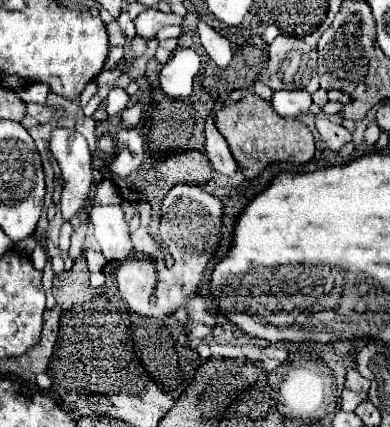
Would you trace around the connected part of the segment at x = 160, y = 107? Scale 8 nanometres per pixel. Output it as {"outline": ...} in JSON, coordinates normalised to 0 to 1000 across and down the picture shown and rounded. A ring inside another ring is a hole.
{"outline":[[[372,178],[351,183],[356,220],[367,230],[367,286],[351,295],[372,323],[372,370],[367,384],[341,407],[341,440],[367,454],[423,454],[423,445],[454,431],[531,431],[546,417],[546,389],[521,365],[526,361],[526,276],[551,248],[551,230],[526,215],[526,206],[495,206],[495,220],[469,234],[433,225],[413,230],[413,215],[387,215],[387,197]],[[521,384],[521,389],[505,389]],[[526,422],[526,426],[521,426]]]}

